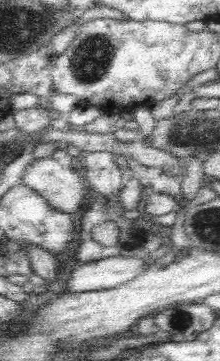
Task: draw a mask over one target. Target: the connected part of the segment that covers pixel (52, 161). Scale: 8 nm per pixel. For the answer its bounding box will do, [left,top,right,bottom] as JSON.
[20,157,89,214]

